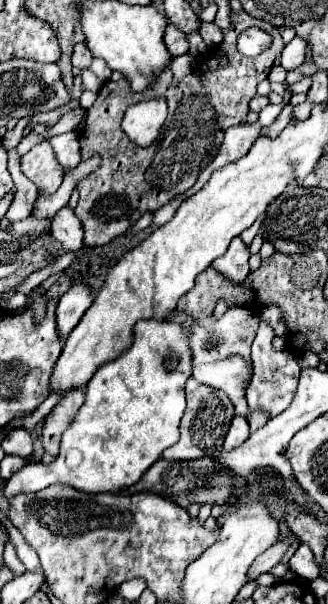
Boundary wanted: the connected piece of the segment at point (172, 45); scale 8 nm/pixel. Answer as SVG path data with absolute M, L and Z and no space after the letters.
M168 24L168 28L166 28L164 42L166 42L168 52L172 54L172 58L176 58L180 54L188 54L188 38L186 38L186 34L180 28L172 26L172 24Z

